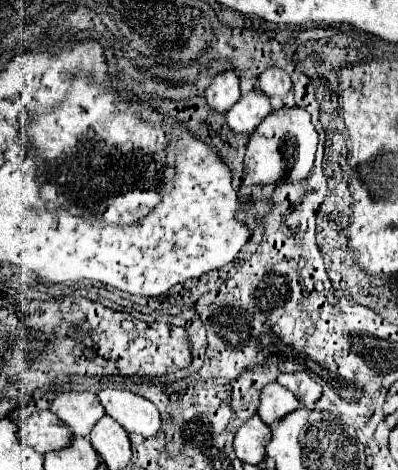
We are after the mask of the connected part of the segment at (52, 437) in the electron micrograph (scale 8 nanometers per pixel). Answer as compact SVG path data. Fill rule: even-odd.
M40 410L18 424L16 436L36 452L44 454L48 450L64 448L72 432L64 426L64 422L60 422L60 418L56 418L56 414L50 410Z

